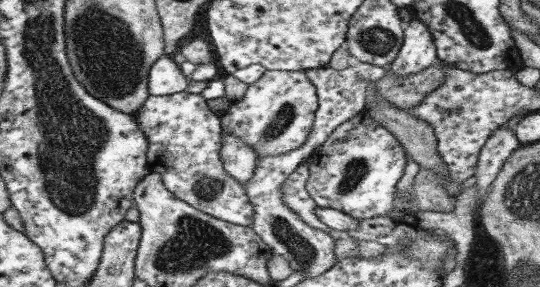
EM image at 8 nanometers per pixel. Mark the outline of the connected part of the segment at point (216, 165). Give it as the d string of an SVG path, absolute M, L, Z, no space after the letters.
M187 90L183 92L178 92L177 94L170 94L167 96L153 96L149 95L149 98L143 103L143 106L135 114L137 124L139 125L140 131L147 137L147 156L149 168L156 169L158 173L162 176L162 182L175 196L179 197L181 200L187 202L193 206L193 208L199 209L201 212L205 212L208 215L214 216L219 220L224 220L228 223L233 223L241 226L250 227L254 219L254 208L250 203L248 196L246 195L246 188L240 182L237 182L230 174L225 172L223 168L222 160L219 156L219 149L223 147L223 137L222 137L222 126L220 125L220 117L218 114L213 113L203 96L200 94L191 94Z

